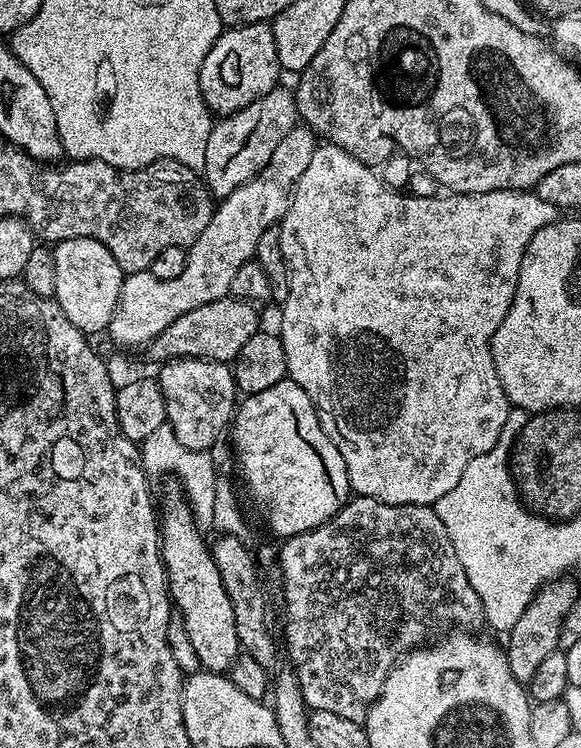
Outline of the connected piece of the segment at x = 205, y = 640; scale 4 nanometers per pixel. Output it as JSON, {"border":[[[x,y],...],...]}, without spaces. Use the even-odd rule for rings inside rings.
{"border":[[[179,491],[176,492],[165,498],[158,520],[168,594],[186,626],[186,634],[190,634],[190,643],[198,653],[201,669],[224,674],[242,655],[238,626],[234,626],[234,606],[230,606],[226,586],[222,586],[222,574],[218,574],[218,566],[214,564],[209,541],[200,537],[201,529],[191,506]]]}

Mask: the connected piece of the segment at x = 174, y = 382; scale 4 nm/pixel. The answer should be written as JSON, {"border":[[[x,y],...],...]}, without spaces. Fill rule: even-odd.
{"border":[[[170,360],[159,365],[158,379],[160,389],[166,402],[167,424],[174,430],[174,436],[189,450],[204,451],[214,449],[220,440],[220,435],[229,431],[238,407],[238,389],[236,380],[232,377],[232,369],[228,364],[219,364],[213,360]]]}

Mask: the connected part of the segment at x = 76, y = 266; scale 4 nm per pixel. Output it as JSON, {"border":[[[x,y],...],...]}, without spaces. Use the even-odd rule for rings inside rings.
{"border":[[[94,238],[61,240],[52,248],[52,253],[54,254],[54,290],[56,291],[54,299],[58,306],[62,306],[62,314],[66,314],[66,318],[70,318],[70,322],[74,322],[74,326],[78,326],[78,330],[82,333],[103,333],[112,321],[126,275],[118,266],[118,262],[114,262],[114,254],[110,254],[110,250]]]}

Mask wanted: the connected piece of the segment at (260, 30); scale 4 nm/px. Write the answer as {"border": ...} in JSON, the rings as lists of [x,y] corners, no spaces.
{"border":[[[271,23],[228,26],[221,31],[210,54],[206,54],[206,58],[202,62],[200,97],[206,102],[209,112],[223,118],[250,106],[250,102],[258,102],[258,98],[262,98],[262,94],[270,94],[270,90],[277,87],[279,80],[276,79],[279,76],[282,76],[282,69],[278,62],[278,50],[274,50],[274,34]]]}

